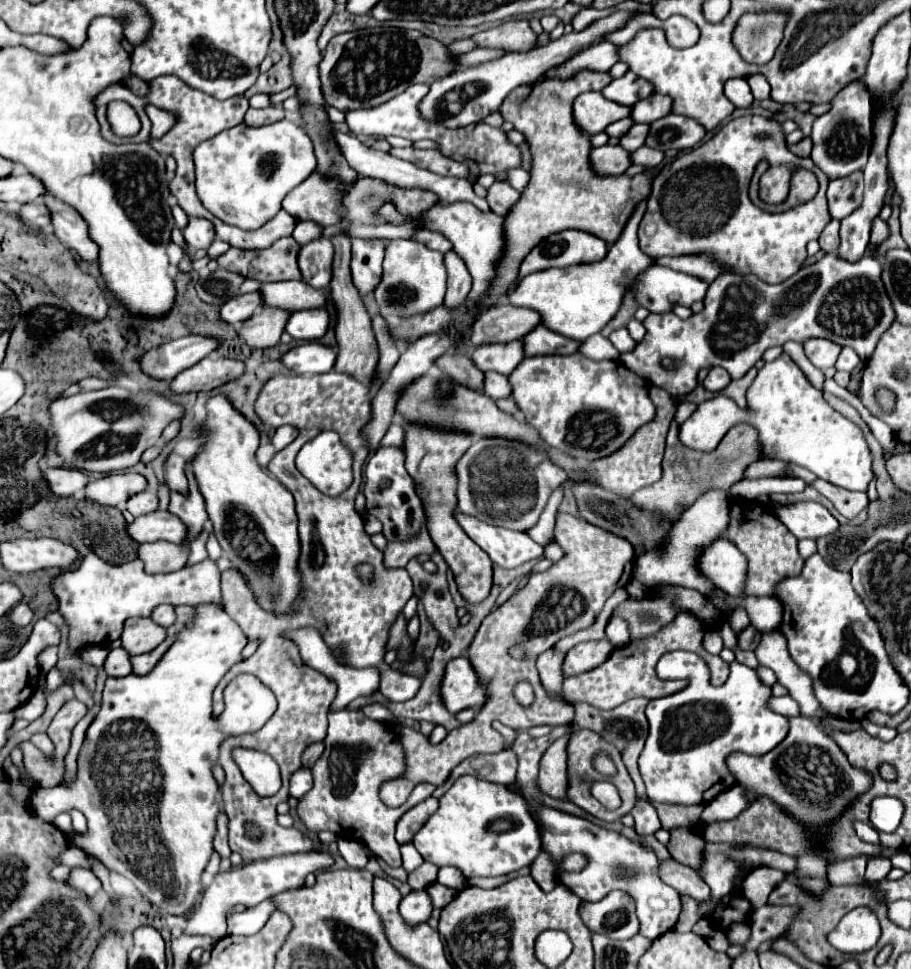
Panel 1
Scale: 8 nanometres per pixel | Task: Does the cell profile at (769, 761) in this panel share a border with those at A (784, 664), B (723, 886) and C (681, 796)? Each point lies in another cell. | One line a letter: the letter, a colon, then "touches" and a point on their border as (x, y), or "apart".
A: touches (808, 716)
B: touches (794, 866)
C: touches (753, 754)

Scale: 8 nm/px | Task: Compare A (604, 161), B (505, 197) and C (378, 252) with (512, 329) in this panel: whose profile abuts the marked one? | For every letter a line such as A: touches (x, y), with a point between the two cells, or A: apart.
A: apart
B: apart
C: apart

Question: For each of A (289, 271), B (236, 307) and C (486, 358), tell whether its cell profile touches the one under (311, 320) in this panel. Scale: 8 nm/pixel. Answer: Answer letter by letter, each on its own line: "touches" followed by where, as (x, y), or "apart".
A: apart
B: apart
C: apart

